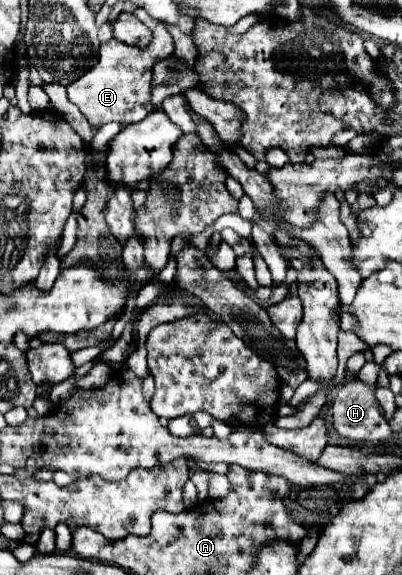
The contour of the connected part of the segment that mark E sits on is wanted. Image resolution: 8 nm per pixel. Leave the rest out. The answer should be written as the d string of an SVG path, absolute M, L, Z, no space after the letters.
M158 24L154 28L154 38L146 46L124 44L112 38L110 42L102 44L98 64L92 66L78 80L68 84L68 98L80 108L84 118L94 126L102 126L106 122L120 122L120 124L138 122L154 110L150 104L152 68L158 60L172 56L172 52L174 40L164 24Z

